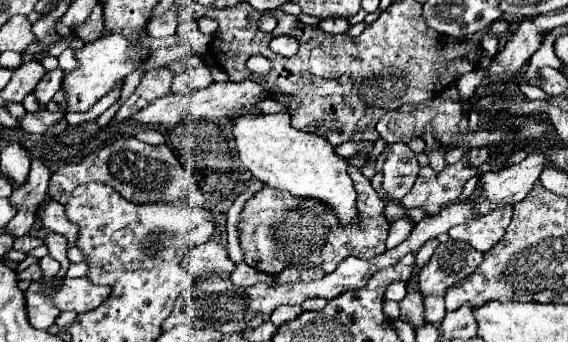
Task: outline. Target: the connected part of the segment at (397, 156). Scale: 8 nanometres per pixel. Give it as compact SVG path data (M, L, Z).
M391 144L387 160L383 164L383 190L389 202L401 200L413 186L419 172L415 154L405 144Z

